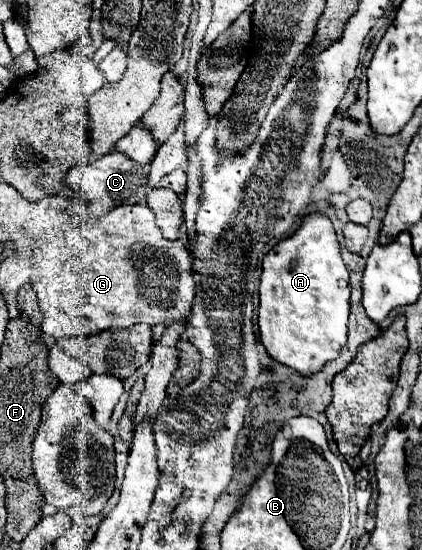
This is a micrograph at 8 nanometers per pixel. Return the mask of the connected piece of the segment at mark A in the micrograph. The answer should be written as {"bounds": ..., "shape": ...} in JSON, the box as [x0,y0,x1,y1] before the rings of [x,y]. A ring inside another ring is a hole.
{"bounds":[259,213,349,375],"shape":[[[323,213],[307,215],[291,237],[279,241],[263,257],[259,285],[259,333],[267,353],[275,361],[299,371],[301,375],[313,375],[321,371],[327,361],[339,357],[339,351],[347,341],[349,293],[349,273],[341,259],[341,249],[331,219]]]}

